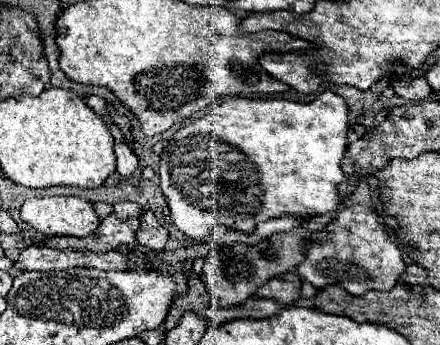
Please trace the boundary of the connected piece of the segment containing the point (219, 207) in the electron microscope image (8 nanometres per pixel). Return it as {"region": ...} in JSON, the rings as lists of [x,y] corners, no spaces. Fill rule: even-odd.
{"region":[[[325,89],[315,101],[311,103],[295,103],[295,101],[285,101],[285,99],[227,99],[219,105],[215,105],[207,115],[201,119],[195,119],[187,125],[183,125],[165,145],[161,153],[161,165],[159,165],[159,177],[161,177],[161,189],[165,191],[169,209],[171,209],[171,219],[175,227],[187,235],[189,239],[201,241],[205,239],[215,227],[225,225],[227,229],[235,231],[253,231],[255,223],[277,219],[281,215],[297,215],[297,217],[307,217],[307,215],[323,215],[329,211],[335,211],[341,205],[341,199],[337,195],[337,187],[345,175],[341,175],[341,155],[345,153],[347,147],[347,131],[349,131],[349,117],[347,117],[347,105],[343,97],[333,93],[331,89]]]}

